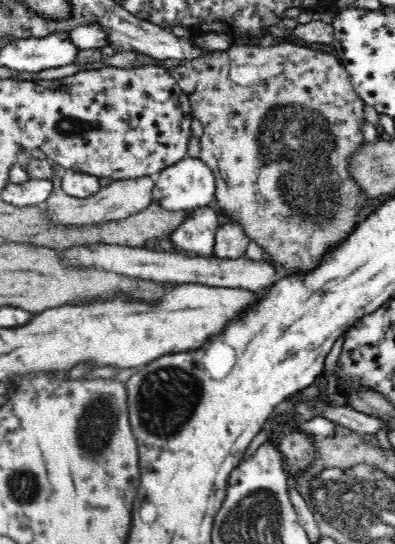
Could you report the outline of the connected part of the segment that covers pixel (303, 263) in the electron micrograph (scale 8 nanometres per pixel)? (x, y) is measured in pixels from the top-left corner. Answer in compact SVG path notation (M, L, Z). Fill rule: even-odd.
M289 39L284 41L272 41L270 43L266 43L264 45L260 46L232 46L229 49L222 50L219 52L212 52L209 56L206 56L205 58L198 58L193 59L194 61L187 61L185 65L178 65L175 67L167 68L163 65L163 61L158 59L156 60L154 57L150 57L149 55L144 55L143 53L140 53L139 51L136 51L135 49L130 49L130 51L118 51L112 56L108 56L103 58L102 60L87 63L86 65L80 65L80 64L72 64L67 65L64 67L59 67L56 69L46 69L44 71L38 71L36 73L36 79L42 79L42 80L54 80L54 79L60 79L64 78L70 75L74 75L79 71L97 71L98 69L104 69L104 67L114 67L116 69L134 69L134 68L140 68L140 67L163 67L163 69L167 69L166 72L170 74L175 80L176 83L184 90L184 93L188 94L189 100L191 101L191 108L193 111L193 116L197 117L202 125L203 125L203 134L199 138L200 140L200 159L212 169L214 172L214 177L216 180L216 187L215 187L215 203L214 207L221 213L221 216L224 220L231 220L234 223L238 223L240 226L242 226L242 229L251 237L252 240L255 241L259 245L261 249L268 255L270 255L269 259L275 264L278 263L278 265L282 265L284 269L286 269L286 274L296 274L297 271L301 270L314 270L319 264L320 261L322 261L322 257L324 257L324 253L330 249L330 247L334 247L340 239L344 239L348 235L348 231L352 231L354 229L354 225L358 223L358 211L360 211L360 208L362 208L362 205L366 203L366 201L371 201L370 199L364 198L360 192L358 192L358 184L354 184L354 180L350 180L348 178L348 170L346 170L346 167L348 167L348 159L350 158L350 155L362 145L362 141L364 140L364 137L362 136L362 131L360 131L360 121L364 119L364 111L362 110L362 107L364 107L365 101L360 98L358 93L356 93L356 90L354 89L354 86L352 85L349 73L346 72L346 69L341 65L341 62L339 61L339 58L335 54L326 54L325 52L321 52L320 50L316 49L310 49L305 46L301 46L297 43L292 43Z

